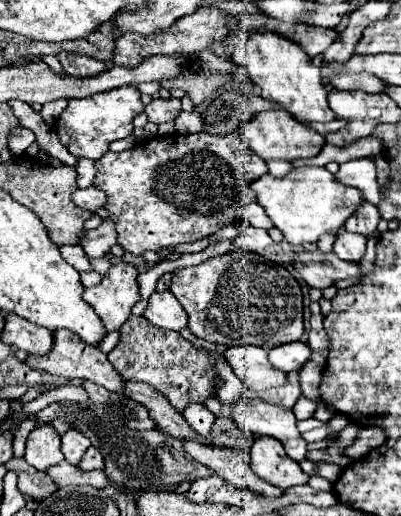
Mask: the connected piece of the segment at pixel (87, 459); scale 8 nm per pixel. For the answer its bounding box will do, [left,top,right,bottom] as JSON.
[79,447,103,471]

